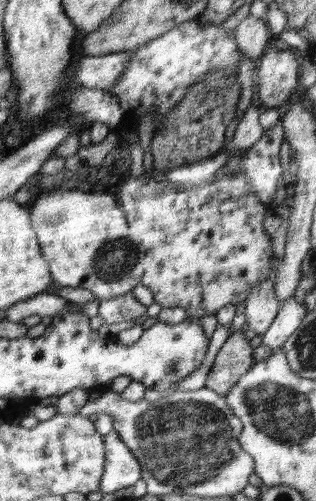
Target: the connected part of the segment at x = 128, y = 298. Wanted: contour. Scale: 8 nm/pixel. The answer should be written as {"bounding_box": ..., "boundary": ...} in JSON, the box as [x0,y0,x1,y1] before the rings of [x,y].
{"bounding_box":[98,292,147,324],"boundary":[[[127,292],[109,300],[100,300],[98,315],[105,324],[115,324],[139,318],[145,314],[147,307],[135,298],[133,292]]]}

